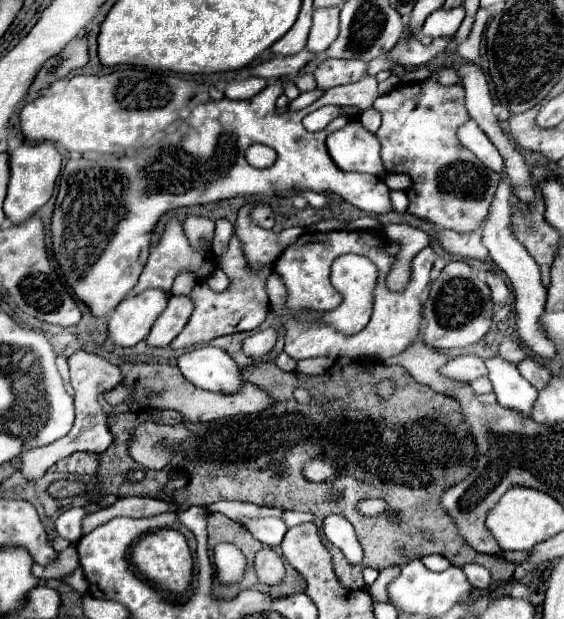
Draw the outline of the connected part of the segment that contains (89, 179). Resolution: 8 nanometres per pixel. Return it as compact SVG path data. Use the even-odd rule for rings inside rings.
M280 79L273 83L270 82L262 92L258 92L256 96L252 96L248 100L222 98L222 100L210 100L206 104L198 104L196 108L192 108L190 116L186 118L186 122L182 122L178 126L176 132L168 134L168 138L164 138L158 144L136 154L138 158L130 158L130 156L122 156L122 158L114 158L114 160L110 160L110 158L108 160L106 158L100 158L100 160L70 158L66 162L62 176L60 176L60 190L58 190L58 198L54 204L54 214L52 214L52 224L50 224L52 252L54 252L54 258L58 260L58 266L64 274L68 286L78 296L78 300L90 308L92 316L96 316L96 318L108 316L128 296L128 292L136 286L138 276L148 260L152 228L158 222L158 218L168 210L174 210L180 206L218 202L218 200L244 196L244 194L256 194L258 198L278 196L286 190L296 188L302 192L304 190L334 192L364 212L374 212L374 214L392 212L390 188L380 178L386 170L384 170L384 164L380 158L378 138L372 132L368 132L358 120L348 122L348 117L343 115L332 120L320 132L308 132L302 126L302 118L318 108L308 106L308 108L298 110L298 112L286 110L286 112L278 114L276 98L284 93L282 84ZM256 142L266 144L278 152L278 160L274 166L270 166L266 170L258 170L246 162L244 152L248 146L252 146Z

